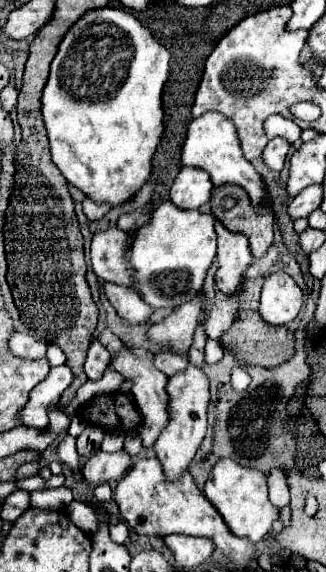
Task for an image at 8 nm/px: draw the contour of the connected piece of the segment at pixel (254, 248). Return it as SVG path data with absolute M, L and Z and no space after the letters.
M221 185L213 189L209 205L213 215L229 231L241 231L247 235L251 253L255 257L265 255L273 241L275 215L259 213L253 207L247 191L237 185Z

